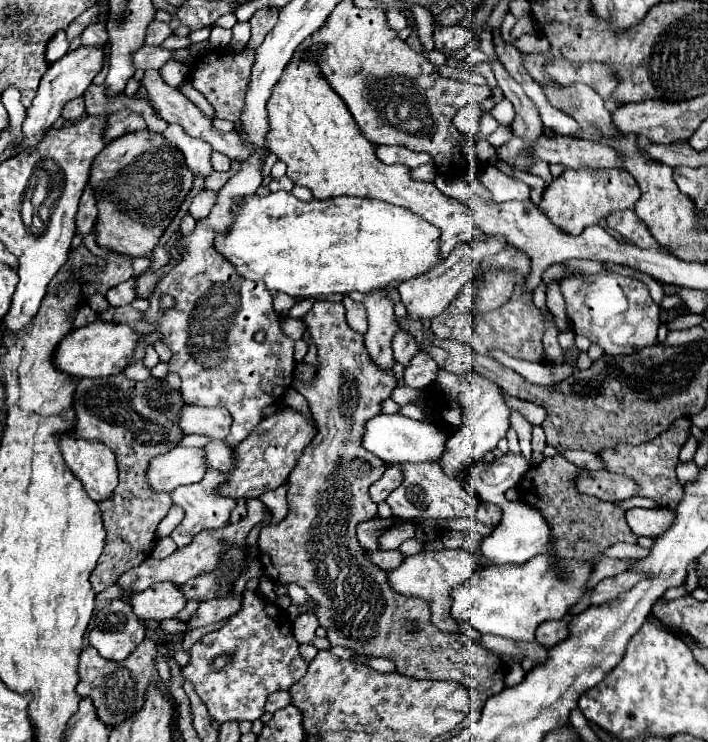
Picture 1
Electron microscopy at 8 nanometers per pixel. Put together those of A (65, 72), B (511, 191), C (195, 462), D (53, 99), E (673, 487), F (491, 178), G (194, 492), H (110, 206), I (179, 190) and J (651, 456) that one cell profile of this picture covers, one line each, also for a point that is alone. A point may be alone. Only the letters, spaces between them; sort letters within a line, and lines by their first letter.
A D
B F
C
E J
G
H I

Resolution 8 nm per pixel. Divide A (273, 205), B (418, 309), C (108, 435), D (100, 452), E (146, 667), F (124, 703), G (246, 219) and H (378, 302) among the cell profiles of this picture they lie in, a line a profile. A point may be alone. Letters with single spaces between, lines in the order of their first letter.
A G
B
C
D
E F
H

